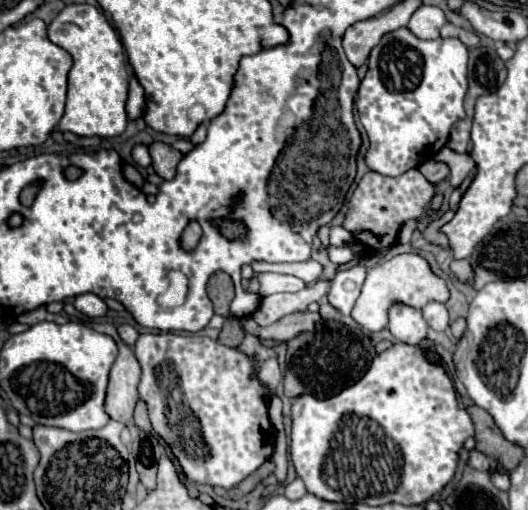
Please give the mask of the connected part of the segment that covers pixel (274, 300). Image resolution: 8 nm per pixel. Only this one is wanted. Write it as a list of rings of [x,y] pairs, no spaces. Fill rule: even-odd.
[[[319,279],[315,281],[311,287],[299,291],[299,293],[275,293],[275,295],[267,295],[263,297],[257,313],[253,315],[253,319],[265,327],[271,325],[275,321],[279,321],[281,317],[295,313],[295,311],[305,311],[309,303],[321,299],[331,287],[331,279]]]

